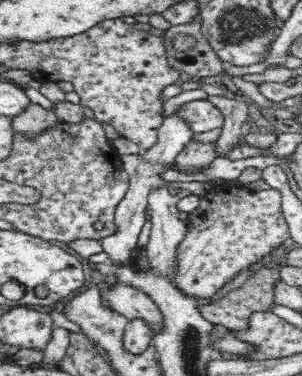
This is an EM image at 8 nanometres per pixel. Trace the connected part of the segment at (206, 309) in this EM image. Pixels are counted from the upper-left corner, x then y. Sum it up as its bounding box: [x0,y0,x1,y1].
[197,264,280,330]

